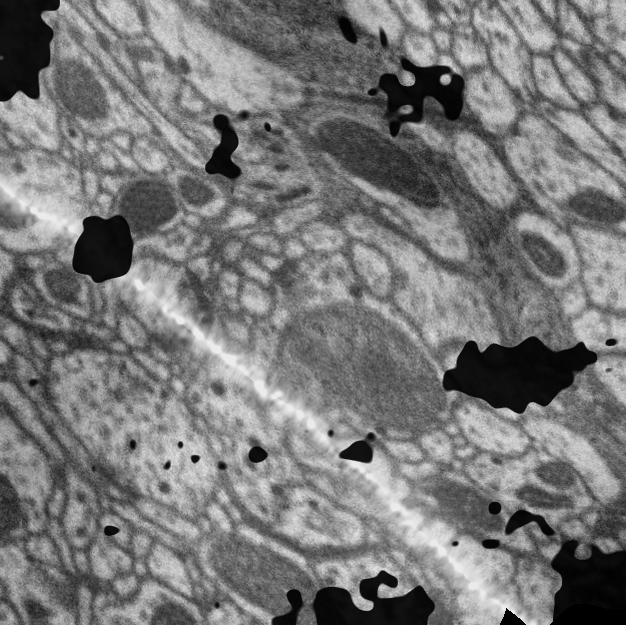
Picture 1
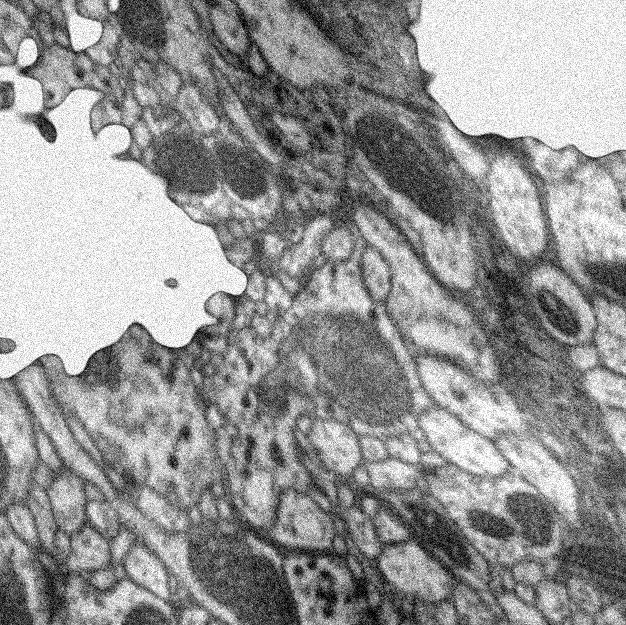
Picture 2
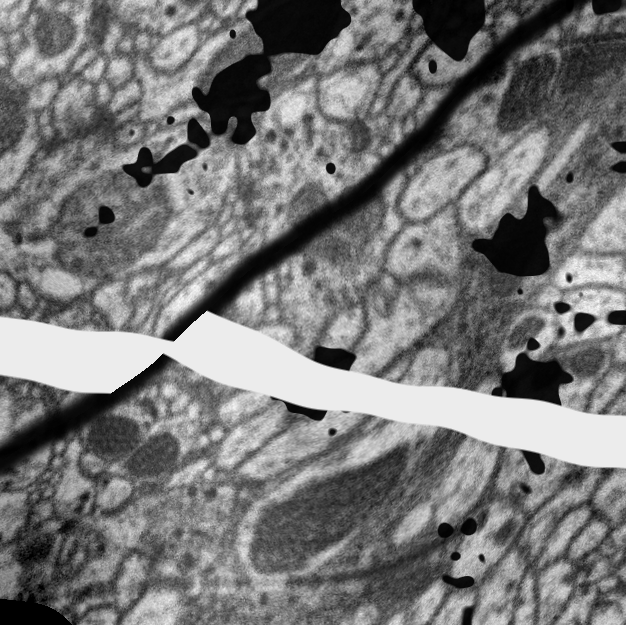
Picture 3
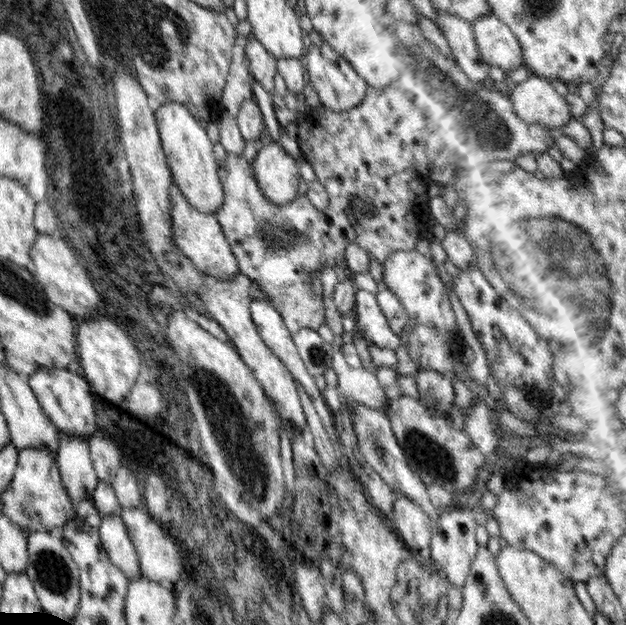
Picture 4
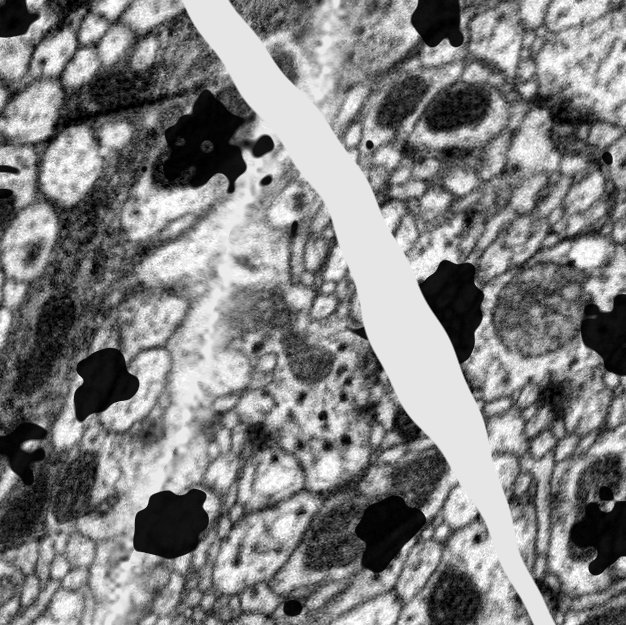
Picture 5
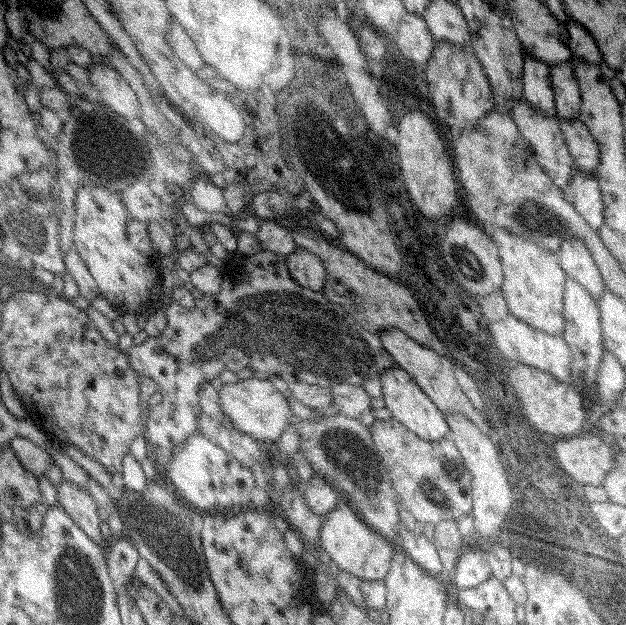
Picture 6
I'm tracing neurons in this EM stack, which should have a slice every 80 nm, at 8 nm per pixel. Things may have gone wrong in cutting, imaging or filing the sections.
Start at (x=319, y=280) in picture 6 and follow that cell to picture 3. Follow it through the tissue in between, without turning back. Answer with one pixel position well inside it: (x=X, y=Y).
(x=342, y=330)

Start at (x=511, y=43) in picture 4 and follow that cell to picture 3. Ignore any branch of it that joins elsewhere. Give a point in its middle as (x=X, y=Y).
(x=224, y=5)

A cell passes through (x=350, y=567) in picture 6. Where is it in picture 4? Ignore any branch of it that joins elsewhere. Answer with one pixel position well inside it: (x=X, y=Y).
(x=275, y=24)

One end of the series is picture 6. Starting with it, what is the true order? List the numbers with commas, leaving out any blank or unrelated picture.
6, 1, 2, 3, 5, 4

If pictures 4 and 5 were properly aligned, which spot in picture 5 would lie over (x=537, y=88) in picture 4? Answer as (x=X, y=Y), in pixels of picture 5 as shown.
(x=465, y=515)

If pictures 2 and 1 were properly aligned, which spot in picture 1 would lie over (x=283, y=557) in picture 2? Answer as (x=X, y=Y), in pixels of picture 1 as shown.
(x=309, y=556)

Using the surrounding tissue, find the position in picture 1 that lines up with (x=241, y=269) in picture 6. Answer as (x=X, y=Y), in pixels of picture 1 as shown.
(x=297, y=282)

